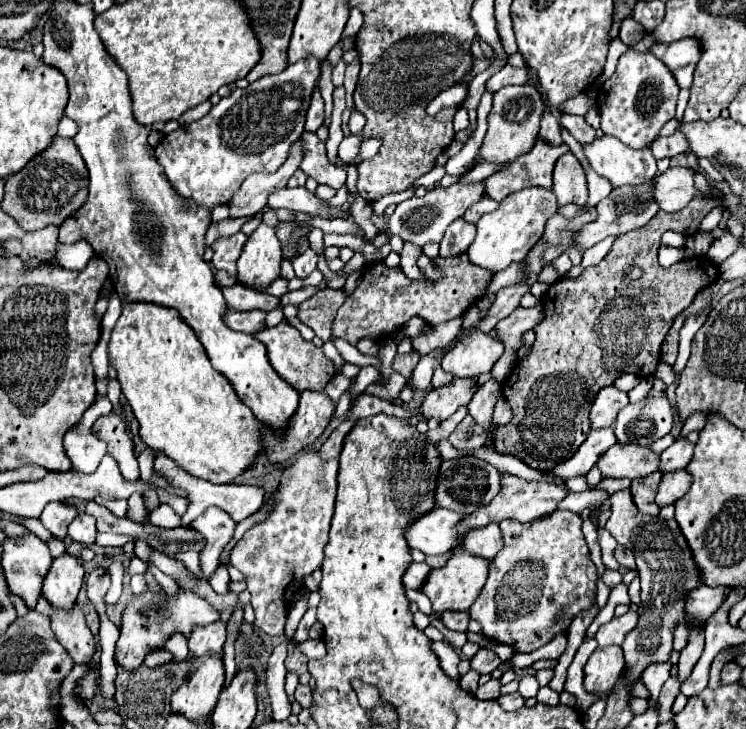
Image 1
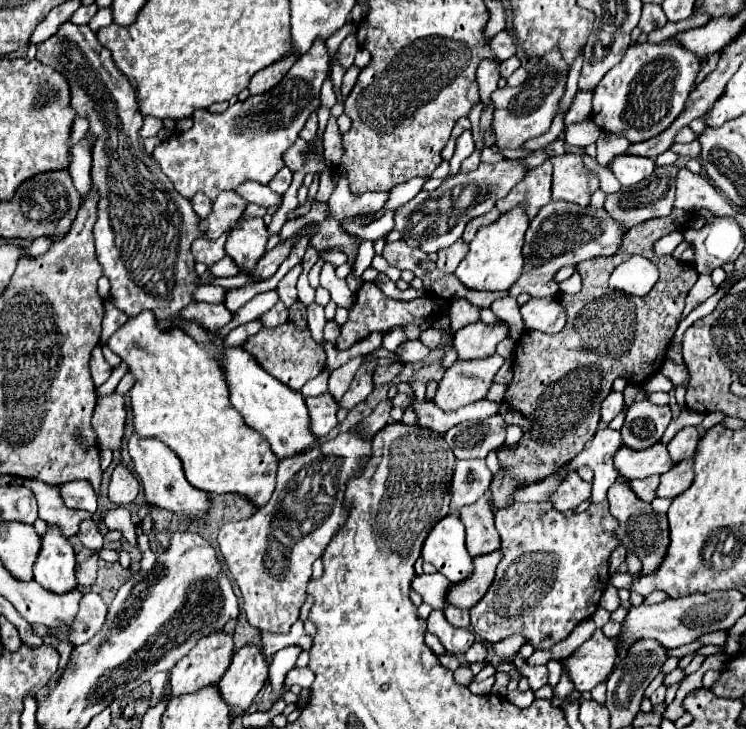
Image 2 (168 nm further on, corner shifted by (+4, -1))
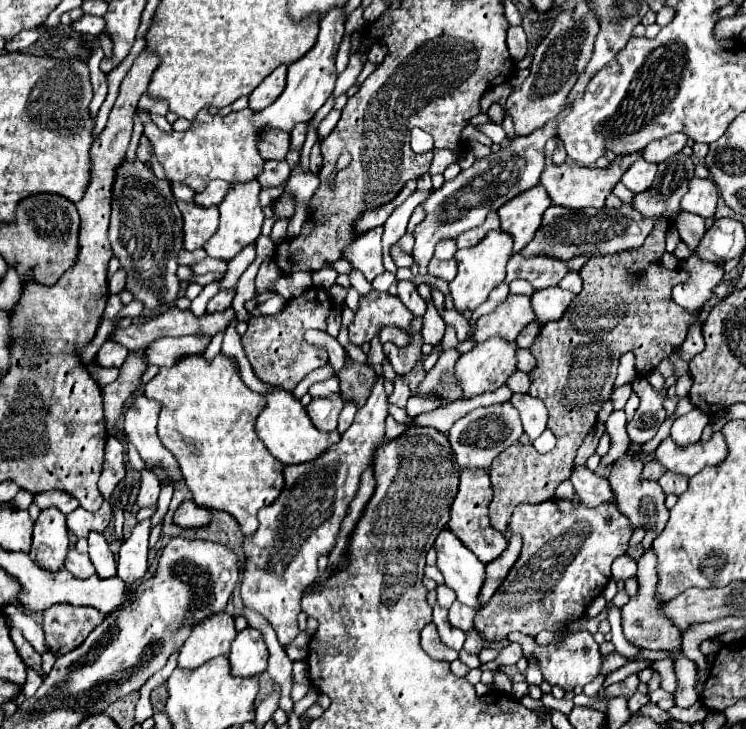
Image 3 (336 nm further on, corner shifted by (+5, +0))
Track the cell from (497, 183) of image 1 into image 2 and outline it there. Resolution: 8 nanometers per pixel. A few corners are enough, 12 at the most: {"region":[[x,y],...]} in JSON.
{"region":[[552,165],[530,169],[506,199],[500,213],[524,207],[528,219],[550,201]]}

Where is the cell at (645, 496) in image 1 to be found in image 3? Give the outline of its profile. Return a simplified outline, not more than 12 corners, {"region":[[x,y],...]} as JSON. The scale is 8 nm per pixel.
{"region":[[655,460],[645,464],[641,478],[643,480],[659,480],[663,466]]}

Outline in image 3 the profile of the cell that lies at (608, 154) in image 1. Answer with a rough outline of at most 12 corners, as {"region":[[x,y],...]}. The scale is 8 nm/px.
{"region":[[637,160],[621,178],[631,192],[651,186],[657,164]]}

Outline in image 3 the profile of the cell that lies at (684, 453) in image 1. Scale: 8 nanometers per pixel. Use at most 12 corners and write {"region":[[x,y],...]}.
{"region":[[699,408],[679,416],[671,438],[679,446],[699,442],[709,416]]}

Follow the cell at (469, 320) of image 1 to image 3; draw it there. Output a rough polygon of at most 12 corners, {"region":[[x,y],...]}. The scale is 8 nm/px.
{"region":[[517,348],[517,368],[529,372],[535,358],[525,348]]}

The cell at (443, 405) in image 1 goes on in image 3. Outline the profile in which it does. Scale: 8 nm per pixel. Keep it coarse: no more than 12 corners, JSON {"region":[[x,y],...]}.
{"region":[[491,338],[461,354],[455,376],[467,400],[503,386],[517,344]]}

